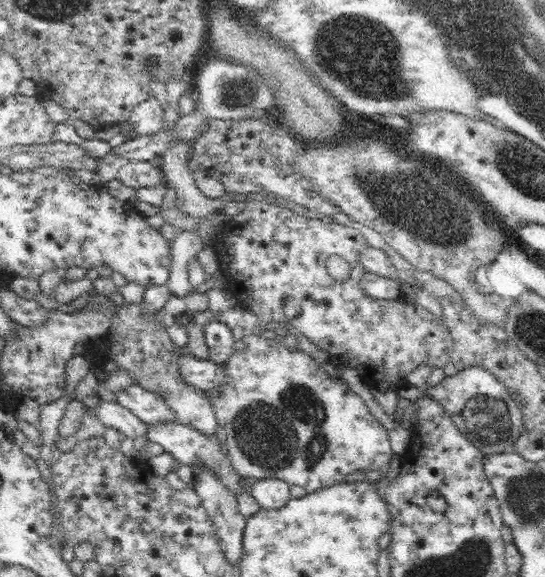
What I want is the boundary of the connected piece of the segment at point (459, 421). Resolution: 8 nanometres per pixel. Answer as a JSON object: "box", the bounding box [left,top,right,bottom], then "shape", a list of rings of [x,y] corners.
{"box":[427,365,525,457],"shape":[[[471,365],[455,375],[447,375],[438,385],[427,388],[427,396],[443,407],[443,413],[485,457],[514,450],[525,429],[523,407],[507,393],[507,384],[481,365]]]}

